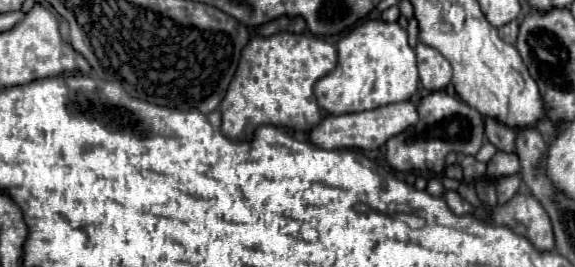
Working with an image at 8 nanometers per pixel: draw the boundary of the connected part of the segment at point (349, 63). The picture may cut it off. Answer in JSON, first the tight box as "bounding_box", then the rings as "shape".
{"bounding_box":[315,21,417,115],"shape":[[[367,21],[337,45],[337,67],[315,83],[315,97],[329,115],[359,113],[389,103],[407,101],[417,93],[417,55],[407,41],[407,31],[399,23]]]}

